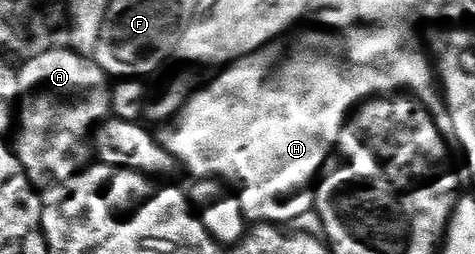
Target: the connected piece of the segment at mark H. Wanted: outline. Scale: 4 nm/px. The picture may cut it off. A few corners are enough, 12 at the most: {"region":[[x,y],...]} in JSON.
{"region":[[392,22],[274,41],[189,96],[163,149],[286,225],[350,115],[451,113]]}

